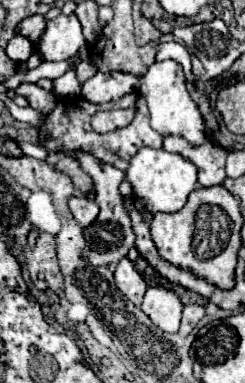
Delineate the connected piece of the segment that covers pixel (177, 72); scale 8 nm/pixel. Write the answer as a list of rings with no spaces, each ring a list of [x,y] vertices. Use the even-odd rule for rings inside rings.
[[[174,60],[154,62],[148,72],[142,76],[140,94],[144,96],[148,110],[150,110],[150,126],[160,132],[162,136],[182,136],[192,146],[200,146],[210,140],[210,134],[206,130],[204,116],[200,114],[198,106],[190,98],[186,84],[184,84],[184,72],[182,66]]]

